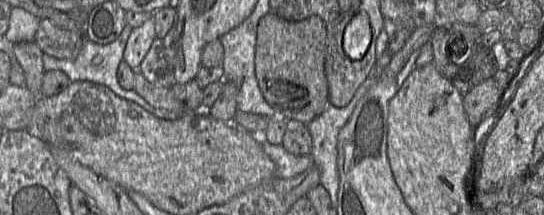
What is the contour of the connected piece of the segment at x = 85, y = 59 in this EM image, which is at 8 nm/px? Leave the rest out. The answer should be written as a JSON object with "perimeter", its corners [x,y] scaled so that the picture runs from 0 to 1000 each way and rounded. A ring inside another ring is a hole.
{"perimeter":[[[230,116],[222,158],[210,186],[208,195],[197,209],[184,209],[167,186],[154,181],[153,219],[145,247],[145,256],[136,279],[112,279],[99,270],[92,256],[79,251],[79,307],[83,330],[90,326],[112,326],[119,335],[129,377],[167,377],[175,386],[188,391],[200,414],[204,414],[215,447],[228,456],[232,465],[239,465],[265,502],[274,526],[283,540],[303,553],[303,558],[324,558],[329,553],[338,521],[324,521],[318,544],[301,544],[283,526],[283,498],[278,493],[263,451],[259,451],[248,419],[230,419],[226,414],[215,367],[215,326],[221,288],[226,274],[228,228],[233,200],[233,186],[246,130],[239,116]]]}

